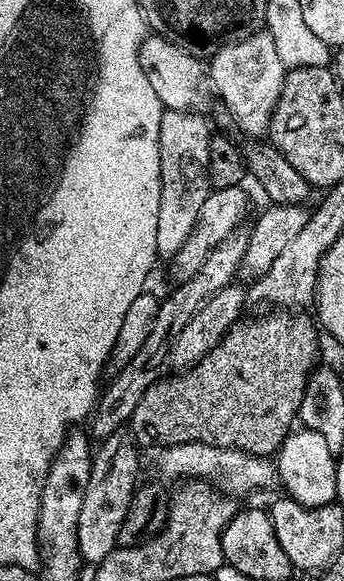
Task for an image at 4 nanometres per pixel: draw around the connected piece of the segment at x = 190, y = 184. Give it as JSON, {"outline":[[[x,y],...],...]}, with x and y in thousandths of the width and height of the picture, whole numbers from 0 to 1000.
{"outline":[[[520,201],[500,217],[468,217],[462,222],[468,332],[453,425],[456,437],[471,448],[500,448],[573,384],[578,361],[613,327],[610,281],[613,239],[596,234],[596,212],[584,201]]]}

